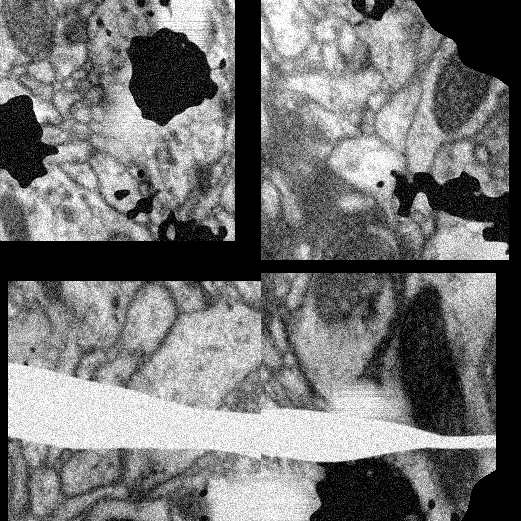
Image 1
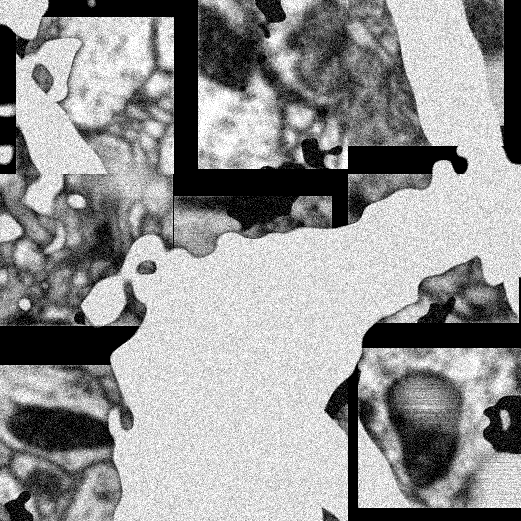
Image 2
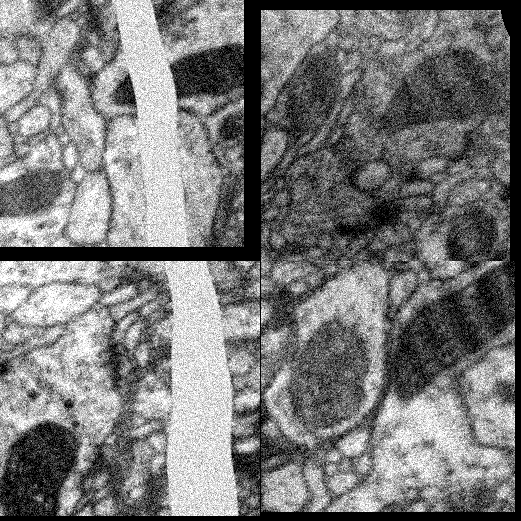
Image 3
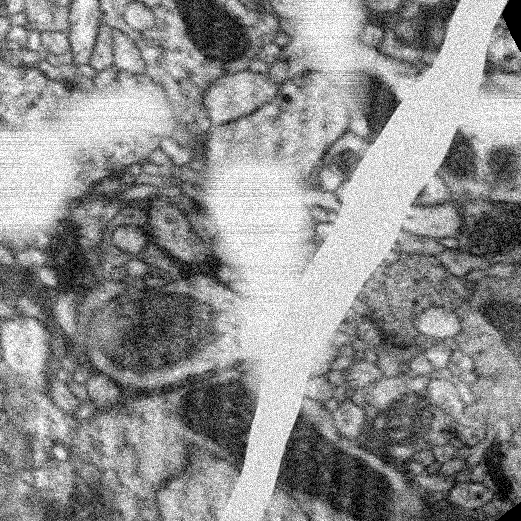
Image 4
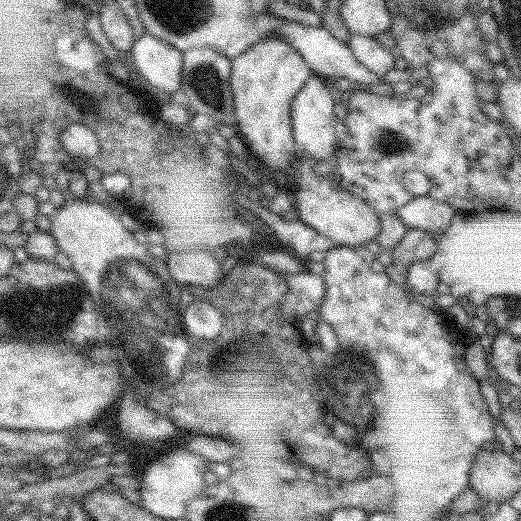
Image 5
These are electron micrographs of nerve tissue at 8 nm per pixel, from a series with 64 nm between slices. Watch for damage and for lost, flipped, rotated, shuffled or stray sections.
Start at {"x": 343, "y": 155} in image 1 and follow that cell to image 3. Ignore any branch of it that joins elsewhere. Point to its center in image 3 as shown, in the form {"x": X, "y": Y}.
{"x": 284, "y": 489}

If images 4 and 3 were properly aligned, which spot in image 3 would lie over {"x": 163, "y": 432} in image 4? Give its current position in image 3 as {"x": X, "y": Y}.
{"x": 419, "y": 410}

